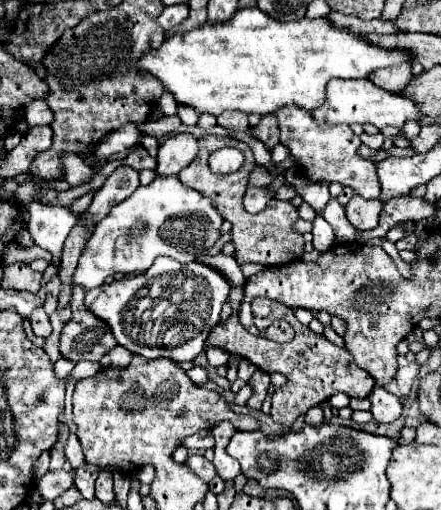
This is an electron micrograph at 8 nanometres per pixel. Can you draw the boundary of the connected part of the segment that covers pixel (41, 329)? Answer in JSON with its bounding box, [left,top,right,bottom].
[29,306,53,338]

